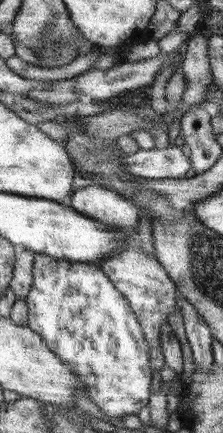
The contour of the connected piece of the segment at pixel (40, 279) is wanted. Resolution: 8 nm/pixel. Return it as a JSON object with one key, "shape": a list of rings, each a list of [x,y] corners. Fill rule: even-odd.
{"shape":[[[33,253],[33,280],[26,302],[27,327],[46,340],[52,352],[77,373],[79,383],[85,383],[89,398],[110,417],[137,414],[151,396],[150,346],[128,300],[97,263],[55,260],[44,254]]]}

